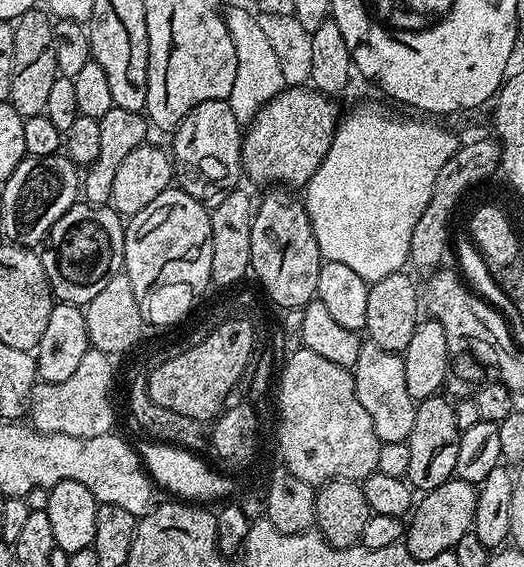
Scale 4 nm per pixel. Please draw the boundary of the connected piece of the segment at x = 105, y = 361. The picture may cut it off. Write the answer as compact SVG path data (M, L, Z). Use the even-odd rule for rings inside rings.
M88 348L81 359L81 364L65 383L49 383L44 381L36 384L29 402L29 421L40 433L60 433L74 437L92 437L112 432L115 426L115 409L111 406L111 380L115 377L115 369L111 366L112 358L99 349Z

